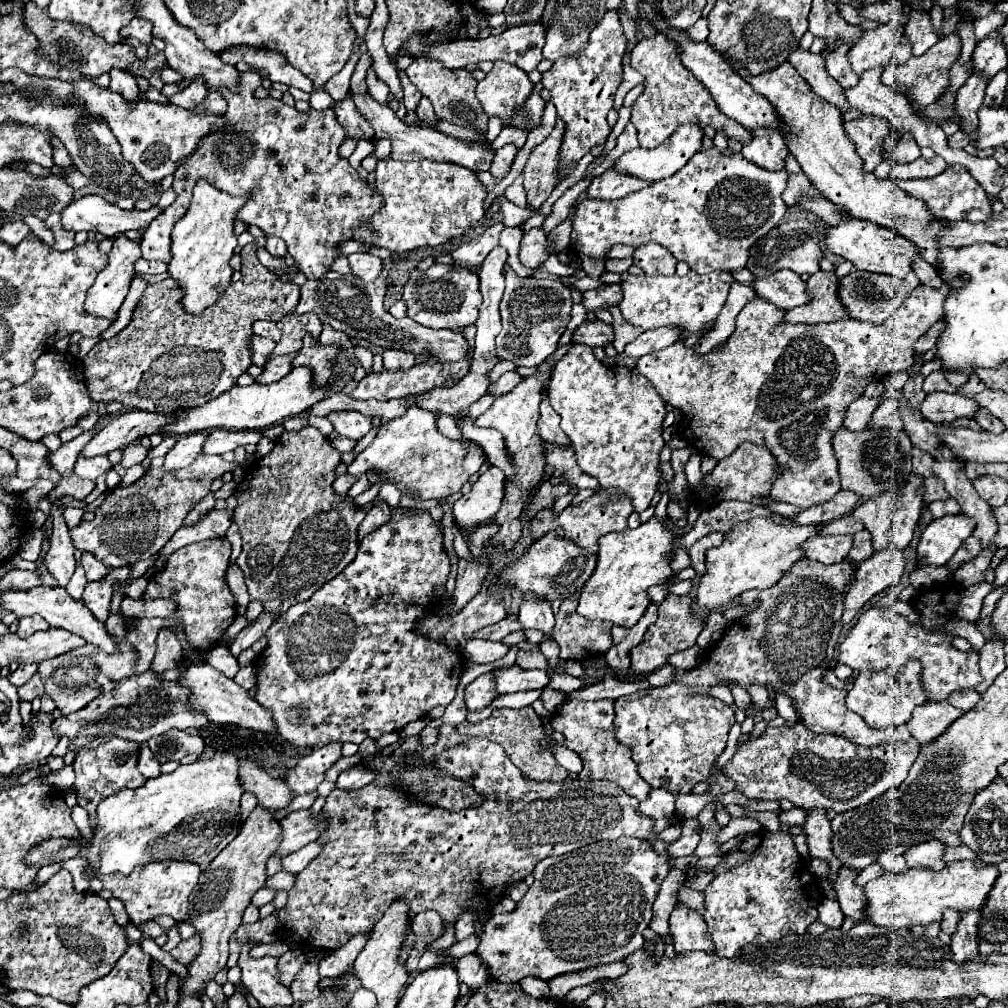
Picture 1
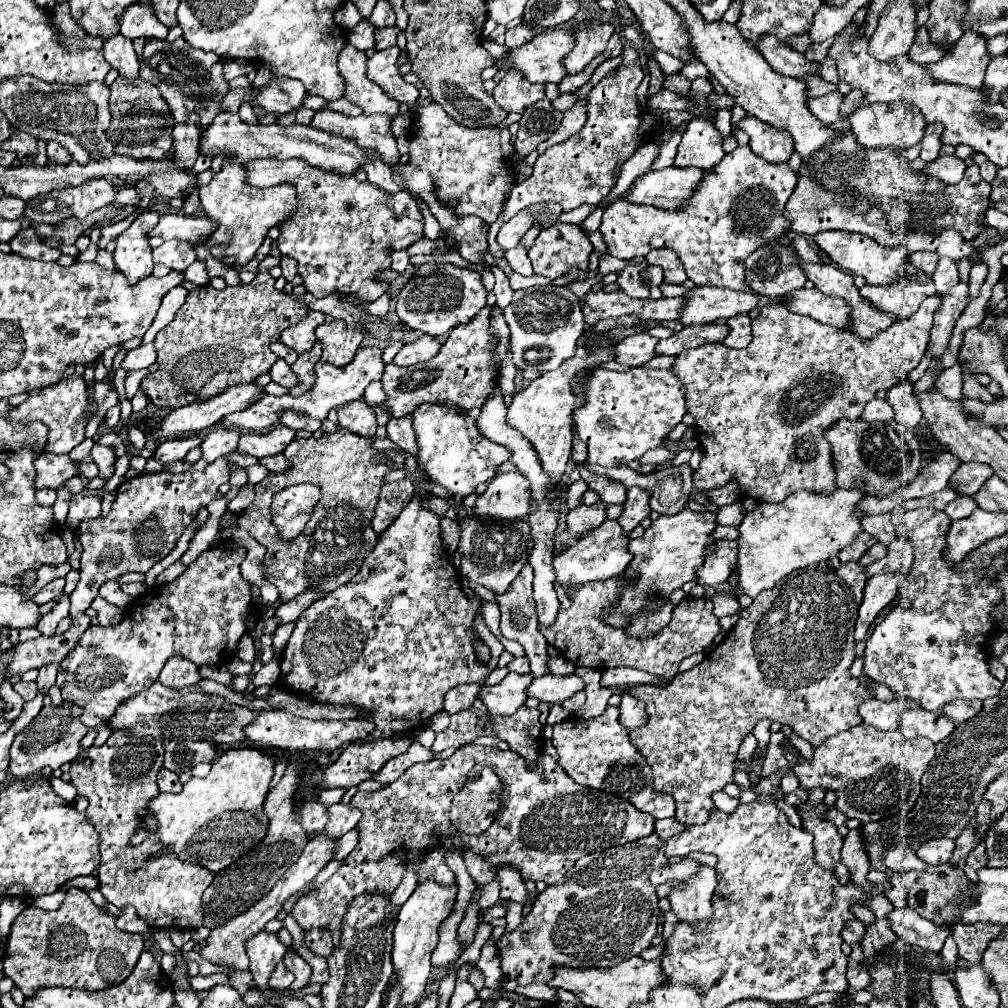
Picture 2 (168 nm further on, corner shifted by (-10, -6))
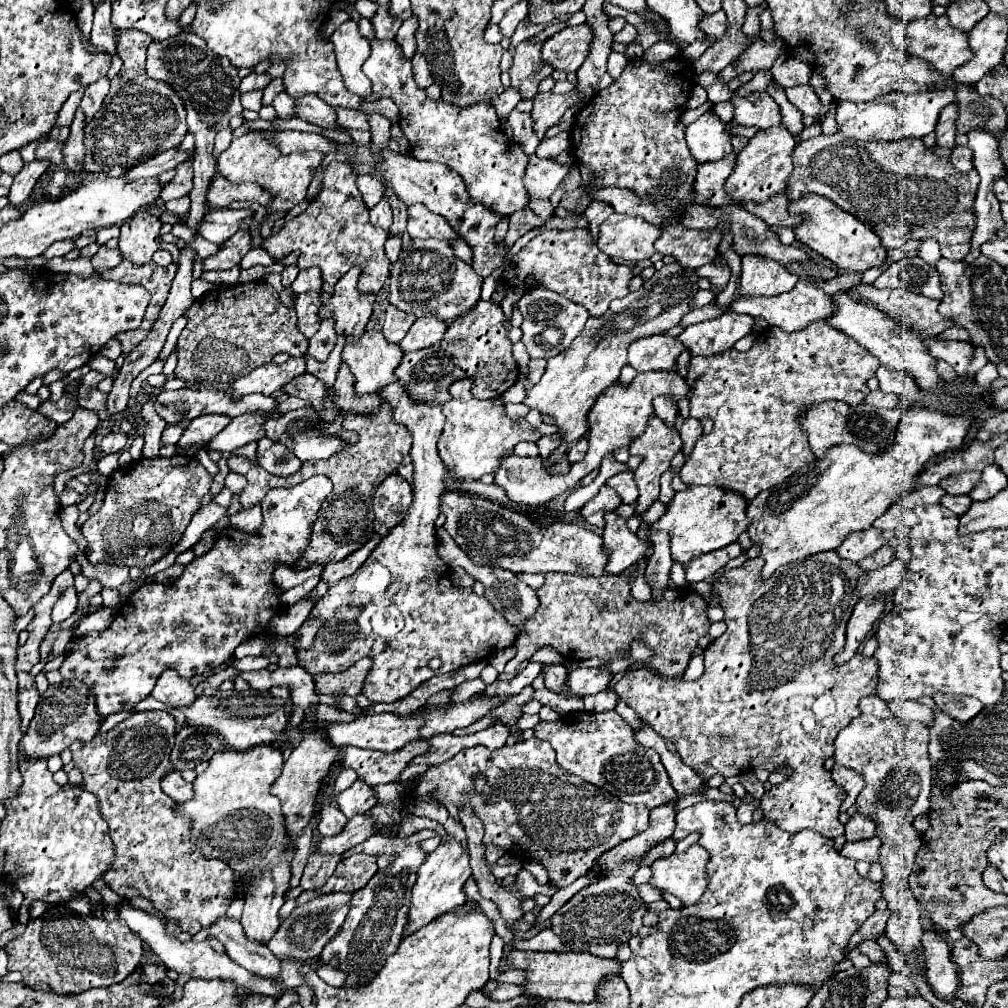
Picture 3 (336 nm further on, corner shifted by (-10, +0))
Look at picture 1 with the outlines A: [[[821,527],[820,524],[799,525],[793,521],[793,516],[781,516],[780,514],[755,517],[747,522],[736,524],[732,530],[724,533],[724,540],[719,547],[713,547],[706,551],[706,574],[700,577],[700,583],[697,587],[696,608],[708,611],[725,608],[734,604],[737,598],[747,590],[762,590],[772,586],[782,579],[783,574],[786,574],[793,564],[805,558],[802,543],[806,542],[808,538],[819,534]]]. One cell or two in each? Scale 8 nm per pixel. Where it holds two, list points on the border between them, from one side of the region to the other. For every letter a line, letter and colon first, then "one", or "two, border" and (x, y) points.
A: one

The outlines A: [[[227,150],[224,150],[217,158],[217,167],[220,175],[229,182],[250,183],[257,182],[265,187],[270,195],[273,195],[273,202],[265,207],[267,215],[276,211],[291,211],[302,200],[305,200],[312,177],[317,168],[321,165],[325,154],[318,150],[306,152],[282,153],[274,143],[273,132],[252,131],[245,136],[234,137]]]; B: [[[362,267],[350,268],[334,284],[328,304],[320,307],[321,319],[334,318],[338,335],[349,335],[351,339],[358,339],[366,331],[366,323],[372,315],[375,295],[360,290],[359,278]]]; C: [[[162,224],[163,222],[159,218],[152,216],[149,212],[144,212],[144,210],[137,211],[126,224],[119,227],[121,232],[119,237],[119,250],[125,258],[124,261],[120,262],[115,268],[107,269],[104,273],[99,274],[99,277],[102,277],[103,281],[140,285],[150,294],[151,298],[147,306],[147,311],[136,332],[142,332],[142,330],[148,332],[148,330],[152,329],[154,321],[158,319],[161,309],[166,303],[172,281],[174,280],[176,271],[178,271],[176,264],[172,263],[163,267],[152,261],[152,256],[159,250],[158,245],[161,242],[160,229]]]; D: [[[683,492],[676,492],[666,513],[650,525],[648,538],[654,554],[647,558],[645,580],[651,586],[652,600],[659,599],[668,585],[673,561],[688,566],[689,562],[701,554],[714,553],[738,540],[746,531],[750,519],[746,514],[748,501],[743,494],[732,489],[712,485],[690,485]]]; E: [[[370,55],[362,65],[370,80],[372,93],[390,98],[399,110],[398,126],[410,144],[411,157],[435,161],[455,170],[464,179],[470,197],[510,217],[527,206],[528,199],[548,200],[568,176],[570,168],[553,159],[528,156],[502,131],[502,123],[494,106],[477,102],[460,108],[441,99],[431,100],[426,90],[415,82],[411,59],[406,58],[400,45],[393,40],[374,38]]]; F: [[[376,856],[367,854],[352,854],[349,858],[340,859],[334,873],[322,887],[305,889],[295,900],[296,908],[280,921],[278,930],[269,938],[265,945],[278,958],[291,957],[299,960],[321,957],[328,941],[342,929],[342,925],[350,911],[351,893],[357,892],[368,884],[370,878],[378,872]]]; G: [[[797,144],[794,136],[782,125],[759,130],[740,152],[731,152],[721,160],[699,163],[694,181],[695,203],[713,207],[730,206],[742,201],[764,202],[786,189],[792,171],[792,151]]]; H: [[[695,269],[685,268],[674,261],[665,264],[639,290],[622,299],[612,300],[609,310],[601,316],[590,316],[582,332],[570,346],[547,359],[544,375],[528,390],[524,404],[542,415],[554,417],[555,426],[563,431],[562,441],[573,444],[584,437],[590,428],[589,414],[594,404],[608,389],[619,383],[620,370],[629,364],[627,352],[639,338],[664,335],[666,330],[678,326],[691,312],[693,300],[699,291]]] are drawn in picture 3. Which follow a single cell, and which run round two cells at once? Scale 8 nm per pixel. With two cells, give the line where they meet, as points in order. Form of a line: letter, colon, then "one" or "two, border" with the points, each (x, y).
A: one
B: one
C: two, border (125, 259), (134, 262), (151, 261)
D: two, border (650, 529), (665, 530), (669, 534), (670, 554), (673, 560)
E: two, border (529, 157), (523, 175), (523, 181), (527, 190), (526, 196), (528, 198)
F: two, border (350, 893), (343, 891), (330, 892), (297, 905)
G: two, border (737, 153), (734, 167), (725, 180), (724, 185), (725, 190), (734, 202)
H: one

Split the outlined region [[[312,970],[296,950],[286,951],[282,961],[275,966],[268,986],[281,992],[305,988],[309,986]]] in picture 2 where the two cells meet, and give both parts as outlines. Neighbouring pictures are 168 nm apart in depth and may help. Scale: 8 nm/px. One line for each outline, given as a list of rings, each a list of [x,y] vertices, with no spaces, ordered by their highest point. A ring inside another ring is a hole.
[[[296,950],[286,951],[282,958],[282,962],[295,977],[293,985],[289,986],[289,990],[295,991],[309,986],[309,979],[313,968],[308,966],[304,958],[302,958]]]
[[[281,961],[272,972],[268,986],[269,988],[277,989],[277,991],[286,992],[289,986],[294,983],[294,974],[284,966]]]

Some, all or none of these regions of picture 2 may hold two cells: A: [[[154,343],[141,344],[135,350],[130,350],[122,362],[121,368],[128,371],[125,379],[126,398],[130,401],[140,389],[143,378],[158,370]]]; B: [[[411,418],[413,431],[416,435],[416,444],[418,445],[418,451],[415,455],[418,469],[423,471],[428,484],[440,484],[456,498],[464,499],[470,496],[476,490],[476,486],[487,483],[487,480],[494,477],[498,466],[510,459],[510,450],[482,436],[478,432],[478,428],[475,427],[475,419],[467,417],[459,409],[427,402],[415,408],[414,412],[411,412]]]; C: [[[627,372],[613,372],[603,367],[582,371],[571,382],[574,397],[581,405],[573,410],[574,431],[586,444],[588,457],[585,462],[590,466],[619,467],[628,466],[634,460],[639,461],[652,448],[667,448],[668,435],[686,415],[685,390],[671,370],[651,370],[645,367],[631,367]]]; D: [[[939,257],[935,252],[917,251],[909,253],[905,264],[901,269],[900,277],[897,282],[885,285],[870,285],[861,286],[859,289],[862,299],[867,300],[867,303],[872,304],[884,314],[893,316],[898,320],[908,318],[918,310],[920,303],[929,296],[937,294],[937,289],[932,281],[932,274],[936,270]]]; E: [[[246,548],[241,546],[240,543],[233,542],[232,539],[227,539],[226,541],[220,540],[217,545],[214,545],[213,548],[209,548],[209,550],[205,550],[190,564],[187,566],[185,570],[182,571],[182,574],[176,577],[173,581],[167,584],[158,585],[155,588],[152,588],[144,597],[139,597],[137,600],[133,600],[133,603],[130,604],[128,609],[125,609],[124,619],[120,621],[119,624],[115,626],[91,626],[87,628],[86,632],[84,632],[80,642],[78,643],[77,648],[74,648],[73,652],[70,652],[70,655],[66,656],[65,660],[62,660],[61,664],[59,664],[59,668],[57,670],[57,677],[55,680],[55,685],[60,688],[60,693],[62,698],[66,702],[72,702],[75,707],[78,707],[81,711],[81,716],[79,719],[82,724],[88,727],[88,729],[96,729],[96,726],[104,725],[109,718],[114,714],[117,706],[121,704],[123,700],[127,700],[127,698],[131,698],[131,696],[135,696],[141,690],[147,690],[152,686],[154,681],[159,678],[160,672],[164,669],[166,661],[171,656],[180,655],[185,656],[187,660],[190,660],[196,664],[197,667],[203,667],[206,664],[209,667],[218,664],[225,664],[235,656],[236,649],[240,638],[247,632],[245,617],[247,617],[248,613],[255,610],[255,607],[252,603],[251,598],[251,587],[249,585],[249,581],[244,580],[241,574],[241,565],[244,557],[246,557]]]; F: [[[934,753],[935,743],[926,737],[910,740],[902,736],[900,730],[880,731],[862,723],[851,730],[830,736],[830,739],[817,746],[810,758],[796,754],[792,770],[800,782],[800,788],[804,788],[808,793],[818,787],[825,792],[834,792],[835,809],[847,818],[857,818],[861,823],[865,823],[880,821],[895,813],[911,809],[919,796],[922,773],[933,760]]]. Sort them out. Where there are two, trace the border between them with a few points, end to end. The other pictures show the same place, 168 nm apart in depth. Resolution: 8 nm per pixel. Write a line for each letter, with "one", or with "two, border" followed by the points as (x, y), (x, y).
A: two, border (154, 361), (149, 366), (128, 371)
B: one
C: one
D: two, border (906, 260), (909, 260), (931, 278)
E: one
F: one

